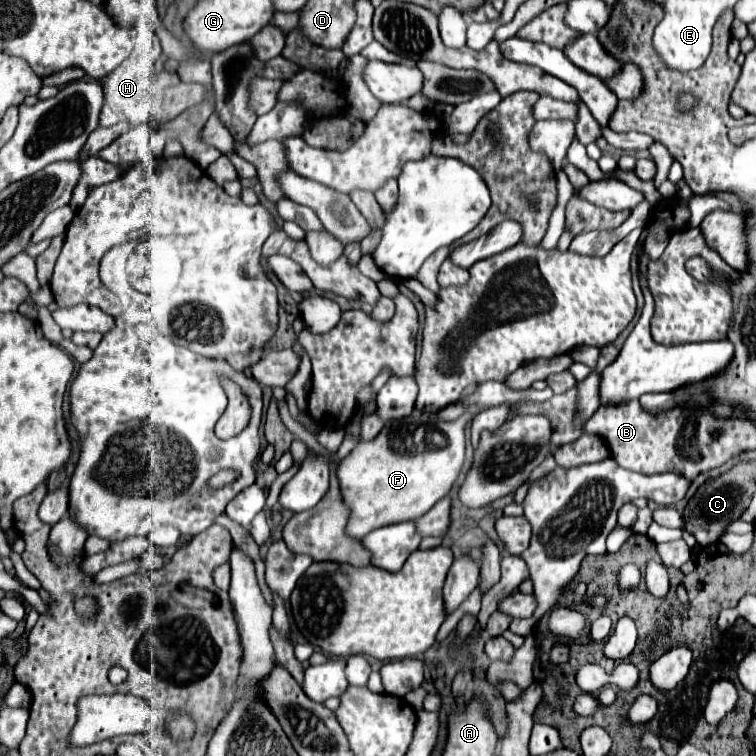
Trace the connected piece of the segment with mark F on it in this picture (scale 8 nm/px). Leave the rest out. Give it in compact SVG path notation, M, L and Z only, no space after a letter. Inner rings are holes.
M418 416L390 420L374 440L362 440L344 460L340 460L336 478L342 500L350 510L346 534L354 540L362 540L376 528L420 518L444 498L462 470L464 424L464 418L454 422L434 418L426 430L420 430L418 440Z

